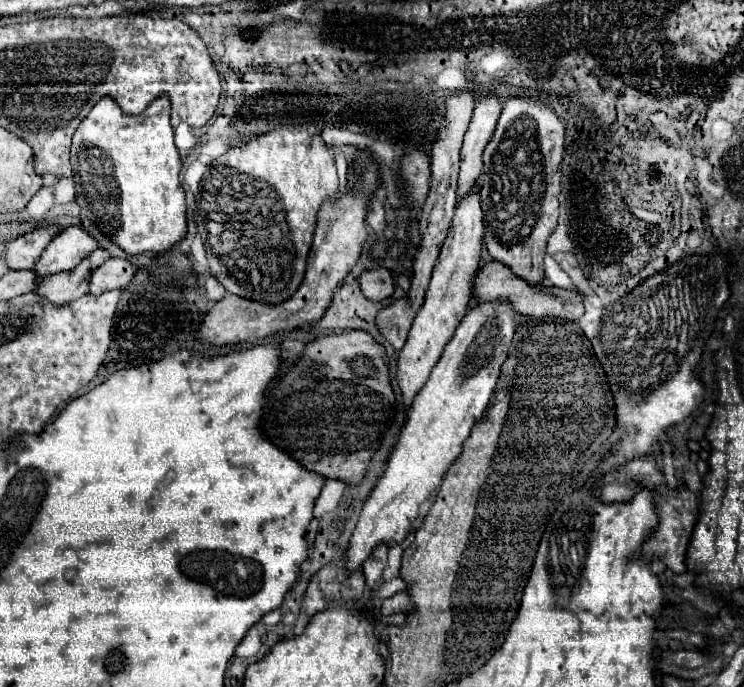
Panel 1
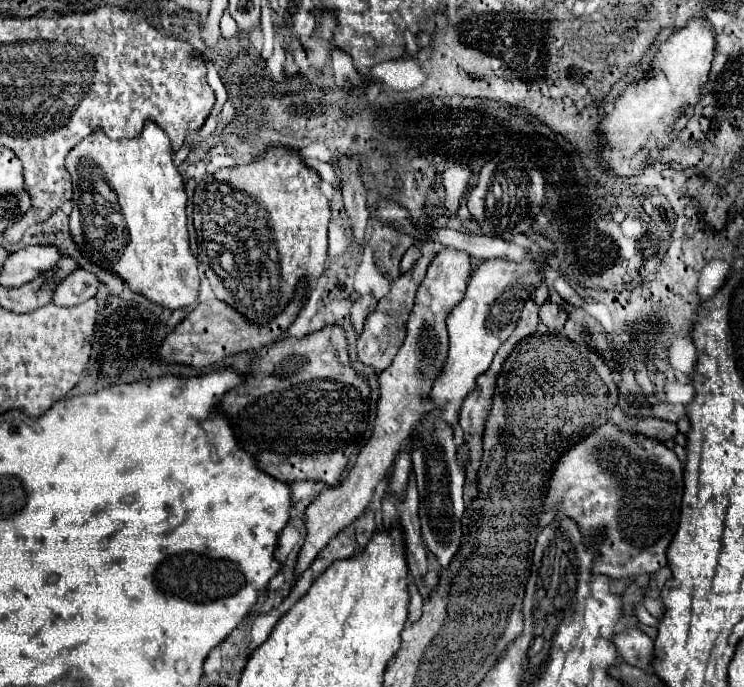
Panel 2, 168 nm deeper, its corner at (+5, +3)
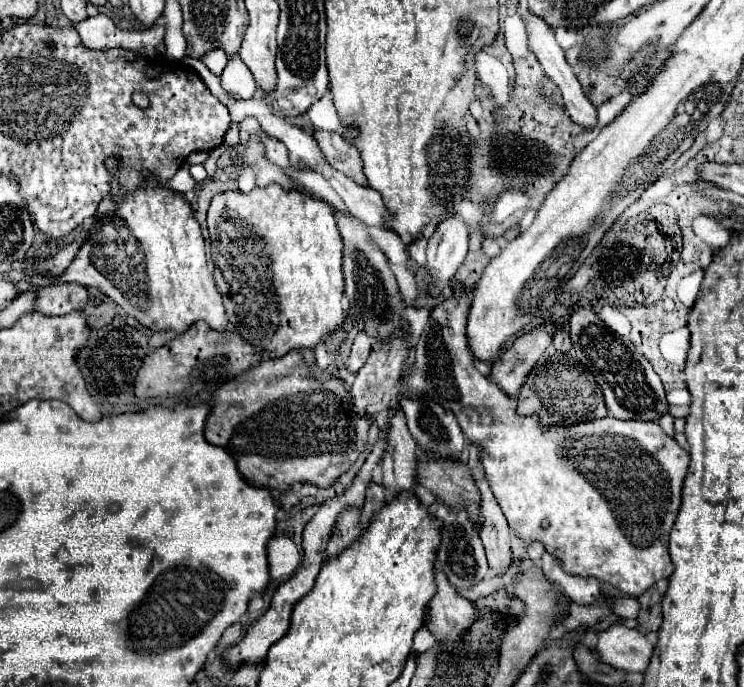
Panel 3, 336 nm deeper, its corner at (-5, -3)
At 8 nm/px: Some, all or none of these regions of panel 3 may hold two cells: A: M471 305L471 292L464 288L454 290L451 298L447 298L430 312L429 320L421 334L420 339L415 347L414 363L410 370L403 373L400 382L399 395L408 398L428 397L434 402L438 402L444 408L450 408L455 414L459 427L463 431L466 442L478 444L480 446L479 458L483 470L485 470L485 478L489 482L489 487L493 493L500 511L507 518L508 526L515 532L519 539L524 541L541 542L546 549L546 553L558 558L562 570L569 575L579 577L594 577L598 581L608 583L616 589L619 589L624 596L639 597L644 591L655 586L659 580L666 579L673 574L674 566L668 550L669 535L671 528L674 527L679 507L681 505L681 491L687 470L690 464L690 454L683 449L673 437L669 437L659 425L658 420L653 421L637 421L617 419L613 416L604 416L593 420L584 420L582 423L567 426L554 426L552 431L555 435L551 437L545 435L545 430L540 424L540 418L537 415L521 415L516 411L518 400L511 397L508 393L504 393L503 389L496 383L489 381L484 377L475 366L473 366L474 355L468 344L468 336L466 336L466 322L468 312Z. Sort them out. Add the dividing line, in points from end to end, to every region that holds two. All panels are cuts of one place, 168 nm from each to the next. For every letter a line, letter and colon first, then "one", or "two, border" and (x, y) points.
A: one

